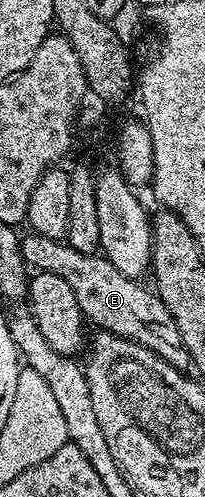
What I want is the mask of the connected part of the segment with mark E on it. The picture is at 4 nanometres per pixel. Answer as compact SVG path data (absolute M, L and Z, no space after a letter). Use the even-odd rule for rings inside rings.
M27 232L22 235L19 244L19 255L32 271L61 276L73 288L73 296L77 296L77 304L81 308L84 319L91 322L100 331L116 334L122 338L133 340L145 348L149 348L159 358L164 358L178 370L186 371L189 359L183 349L179 334L174 328L175 317L165 308L159 295L147 290L138 281L121 276L113 264L104 258L102 253L82 254L70 246L65 240L50 238L44 234Z

